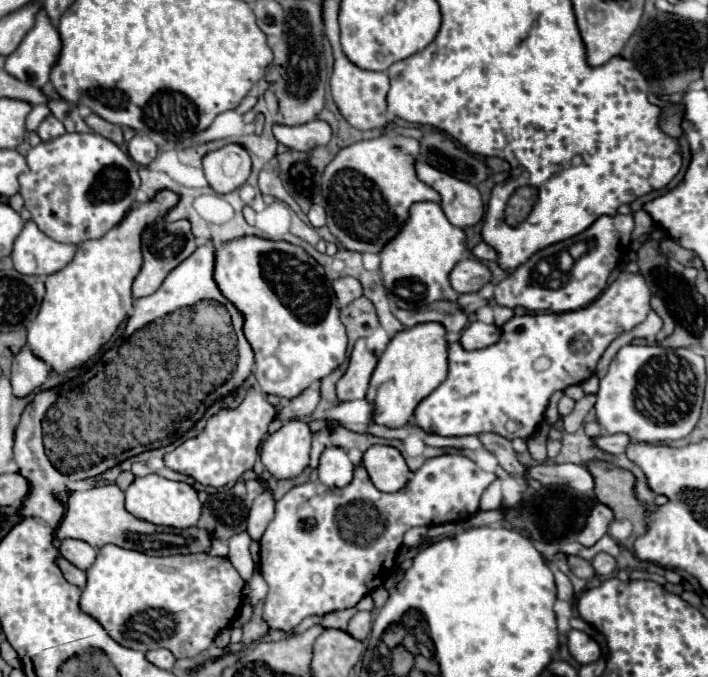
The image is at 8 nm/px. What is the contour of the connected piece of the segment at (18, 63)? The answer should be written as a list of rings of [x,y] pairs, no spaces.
[[[44,10],[36,16],[34,28],[24,36],[20,46],[6,56],[4,70],[36,88],[42,88],[50,80],[52,62],[56,62],[56,54],[60,52],[60,34]]]

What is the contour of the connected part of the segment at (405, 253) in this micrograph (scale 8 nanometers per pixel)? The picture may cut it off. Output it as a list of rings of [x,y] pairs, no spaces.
[[[420,202],[412,206],[412,214],[404,224],[404,230],[384,246],[382,276],[390,302],[402,310],[416,310],[436,300],[458,300],[458,292],[450,286],[450,270],[458,264],[466,250],[466,234],[462,228],[452,226],[444,210],[436,202]]]

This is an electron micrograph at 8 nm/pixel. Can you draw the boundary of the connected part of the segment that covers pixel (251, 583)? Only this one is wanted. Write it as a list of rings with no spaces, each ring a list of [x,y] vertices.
[[[254,572],[252,578],[246,582],[246,590],[244,590],[244,600],[256,608],[264,598],[266,598],[266,592],[268,592],[268,584],[264,582],[264,578],[260,576],[260,572]]]

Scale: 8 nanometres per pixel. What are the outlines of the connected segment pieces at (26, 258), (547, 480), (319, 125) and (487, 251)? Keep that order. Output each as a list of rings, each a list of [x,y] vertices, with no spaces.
[[[28,220],[14,242],[12,262],[20,274],[48,276],[62,270],[74,258],[74,254],[74,244],[54,242],[44,232],[40,232],[32,220]]]
[[[534,464],[534,466],[526,466],[526,472],[524,472],[524,478],[526,480],[538,480],[540,484],[568,484],[572,486],[574,490],[580,490],[580,492],[588,492],[592,490],[592,476],[588,474],[588,470],[584,470],[584,466],[580,464]]]
[[[312,120],[312,122],[300,124],[300,126],[274,124],[272,134],[280,144],[284,144],[292,150],[312,150],[316,146],[328,144],[332,138],[330,126],[322,120]]]
[[[480,242],[480,244],[472,250],[472,254],[474,254],[476,258],[480,258],[480,260],[496,260],[496,258],[498,258],[498,252],[496,252],[492,246],[488,246],[486,242]]]

